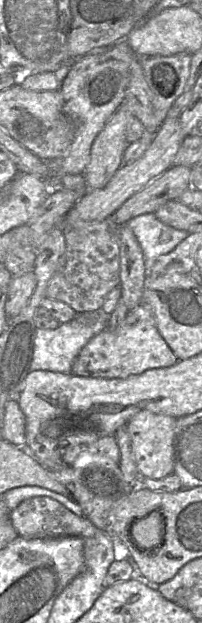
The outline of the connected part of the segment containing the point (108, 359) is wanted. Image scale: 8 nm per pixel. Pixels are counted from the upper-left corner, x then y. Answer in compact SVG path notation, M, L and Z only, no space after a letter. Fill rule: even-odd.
M140 303L129 311L118 328L103 330L80 350L73 362L71 373L100 379L127 378L150 369L171 367L178 361L177 356L159 333L150 307Z

